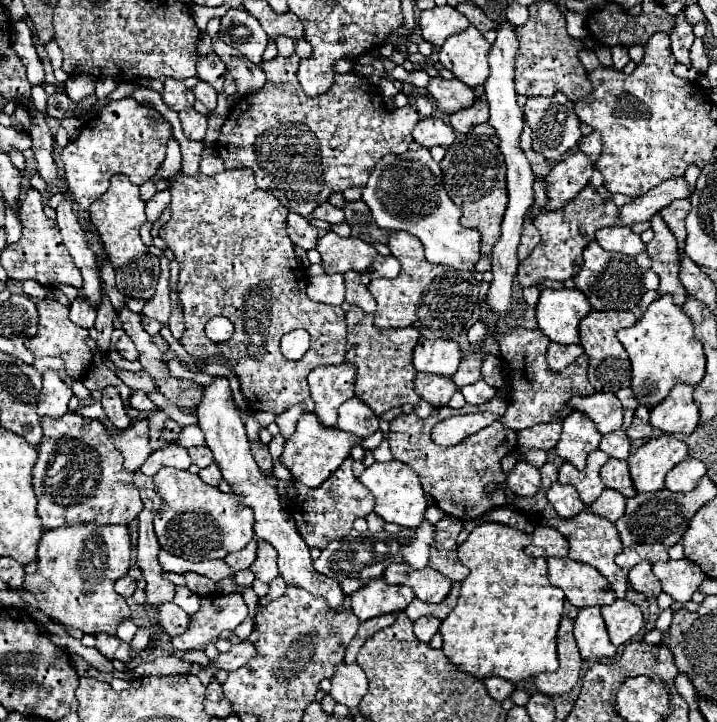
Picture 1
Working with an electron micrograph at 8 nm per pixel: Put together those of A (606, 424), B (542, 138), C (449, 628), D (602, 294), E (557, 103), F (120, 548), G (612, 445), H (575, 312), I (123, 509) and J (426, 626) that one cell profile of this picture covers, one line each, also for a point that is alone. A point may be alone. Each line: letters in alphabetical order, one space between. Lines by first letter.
A
B E
C
D
F
G
H
I
J

